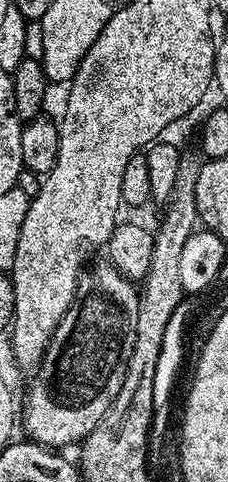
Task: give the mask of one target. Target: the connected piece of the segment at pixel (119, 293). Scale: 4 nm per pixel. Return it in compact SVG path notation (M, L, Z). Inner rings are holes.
M95 261L78 279L76 299L71 303L71 307L67 307L63 319L59 319L47 343L45 354L41 356L41 364L36 366L32 374L33 382L25 393L25 401L23 397L24 436L30 442L44 445L54 451L64 450L64 445L76 446L100 423L107 407L111 407L115 395L119 395L123 387L127 363L135 343L135 322L139 319L141 298L138 286L120 273L112 261Z

